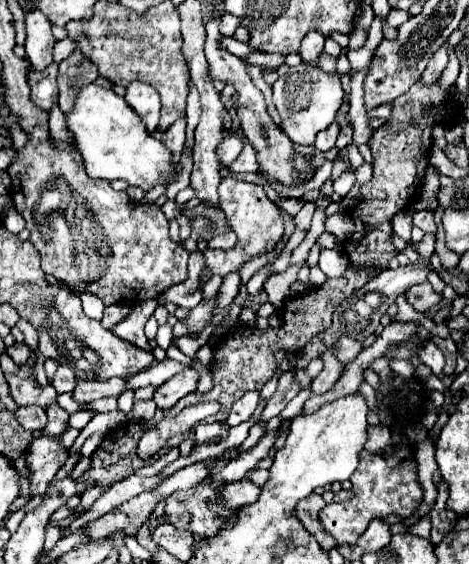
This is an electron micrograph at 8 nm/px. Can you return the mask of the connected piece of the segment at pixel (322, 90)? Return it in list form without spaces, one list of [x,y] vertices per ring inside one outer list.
[[[297,65],[297,67],[291,67],[285,75],[281,75],[275,85],[273,85],[273,105],[277,109],[277,113],[281,115],[281,129],[283,133],[295,143],[295,145],[313,145],[315,143],[315,137],[319,131],[327,129],[333,121],[335,121],[335,113],[339,111],[341,107],[341,101],[343,101],[343,89],[341,89],[341,83],[339,83],[339,77],[337,75],[327,75],[323,73],[319,67],[315,65]]]

